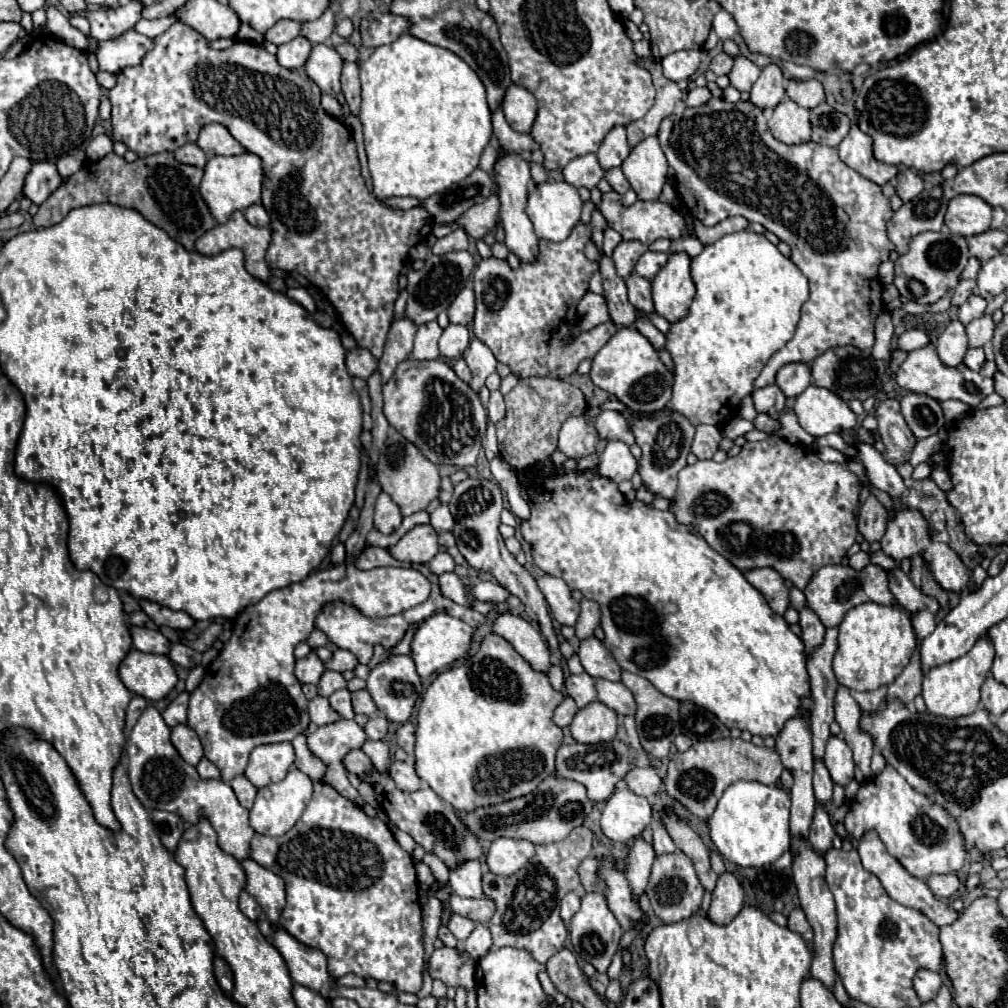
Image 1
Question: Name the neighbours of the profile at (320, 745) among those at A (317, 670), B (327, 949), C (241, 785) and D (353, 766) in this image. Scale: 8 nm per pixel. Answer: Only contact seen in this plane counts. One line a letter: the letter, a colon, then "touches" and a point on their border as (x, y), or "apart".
A: apart
B: touches (341, 794)
C: apart
D: touches (346, 755)

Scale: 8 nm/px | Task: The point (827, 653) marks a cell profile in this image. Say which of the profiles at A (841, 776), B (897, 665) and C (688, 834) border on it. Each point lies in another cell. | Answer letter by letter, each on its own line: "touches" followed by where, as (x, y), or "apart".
A: touches (825, 747)
B: touches (833, 656)
C: apart

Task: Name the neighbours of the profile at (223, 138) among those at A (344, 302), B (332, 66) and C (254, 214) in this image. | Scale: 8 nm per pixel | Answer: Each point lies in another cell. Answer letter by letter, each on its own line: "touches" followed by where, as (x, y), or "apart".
A: touches (228, 132)
B: apart
C: apart

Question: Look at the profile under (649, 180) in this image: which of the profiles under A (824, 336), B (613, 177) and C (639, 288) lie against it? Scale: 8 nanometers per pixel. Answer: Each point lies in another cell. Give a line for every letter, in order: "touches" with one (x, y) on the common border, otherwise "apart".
A: touches (662, 150)
B: touches (626, 178)
C: apart

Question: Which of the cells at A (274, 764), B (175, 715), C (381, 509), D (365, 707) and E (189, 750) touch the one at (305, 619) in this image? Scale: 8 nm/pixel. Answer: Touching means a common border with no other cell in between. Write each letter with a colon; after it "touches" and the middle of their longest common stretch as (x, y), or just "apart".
A: touches (262, 744)
B: touches (187, 708)
C: touches (373, 508)
D: apart
E: touches (198, 738)

